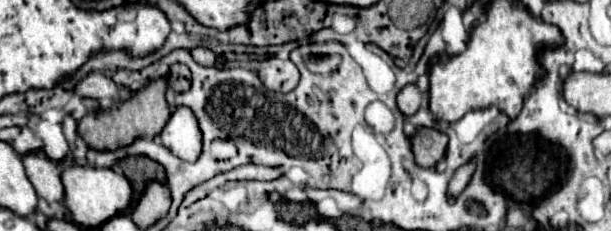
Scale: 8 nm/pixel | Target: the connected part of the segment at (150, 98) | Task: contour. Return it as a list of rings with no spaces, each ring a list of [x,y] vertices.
[[[161,77],[149,87],[137,91],[131,99],[127,99],[121,109],[117,111],[99,111],[99,113],[89,113],[85,119],[79,121],[79,135],[81,139],[97,151],[115,151],[119,147],[127,147],[133,143],[133,139],[139,139],[141,135],[145,137],[157,137],[161,133],[161,127],[169,121],[169,105],[165,101],[165,91],[167,91],[167,79]]]

